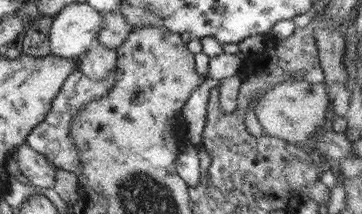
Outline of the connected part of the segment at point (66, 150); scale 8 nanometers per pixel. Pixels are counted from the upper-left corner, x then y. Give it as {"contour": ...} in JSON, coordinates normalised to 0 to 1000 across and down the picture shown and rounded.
{"contour":[[[202,332],[191,346],[171,383],[152,458],[141,472],[135,514],[127,523],[119,561],[99,579],[75,626],[69,664],[77,687],[116,720],[149,785],[207,808],[210,785],[221,776],[221,748],[188,631],[188,579],[193,579],[199,542],[207,542],[221,505],[229,505],[243,477],[296,439],[309,416],[318,379],[318,332],[301,341],[298,360],[276,379],[243,369],[224,332]]]}

